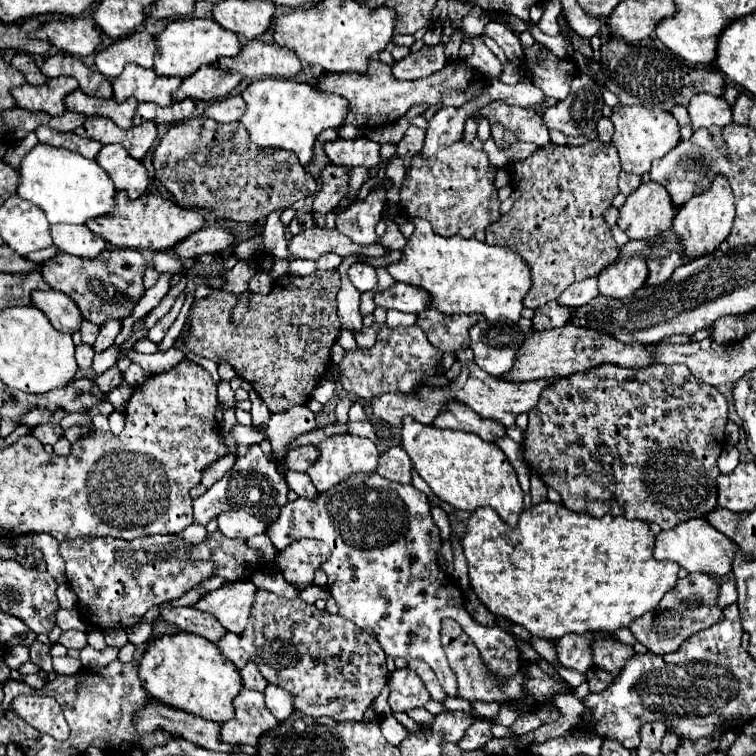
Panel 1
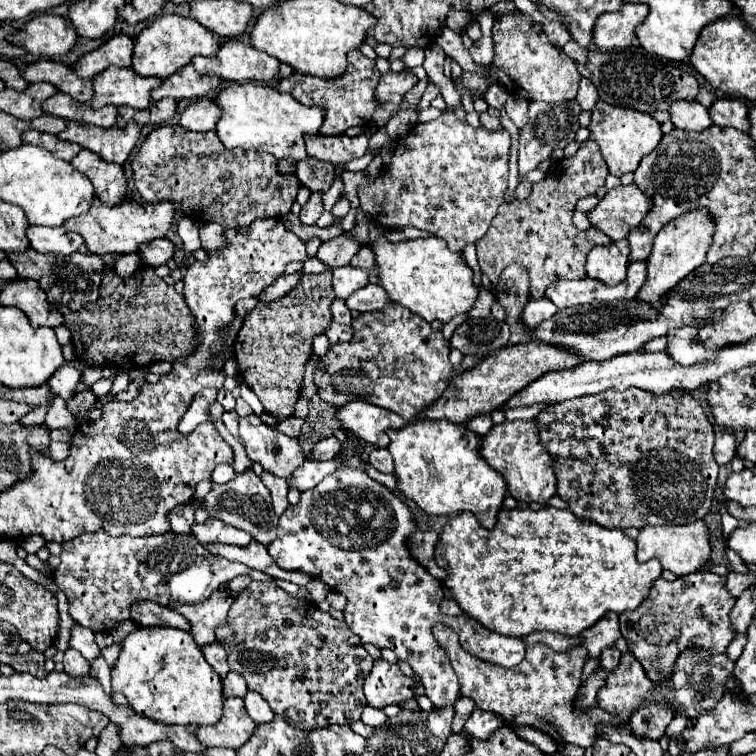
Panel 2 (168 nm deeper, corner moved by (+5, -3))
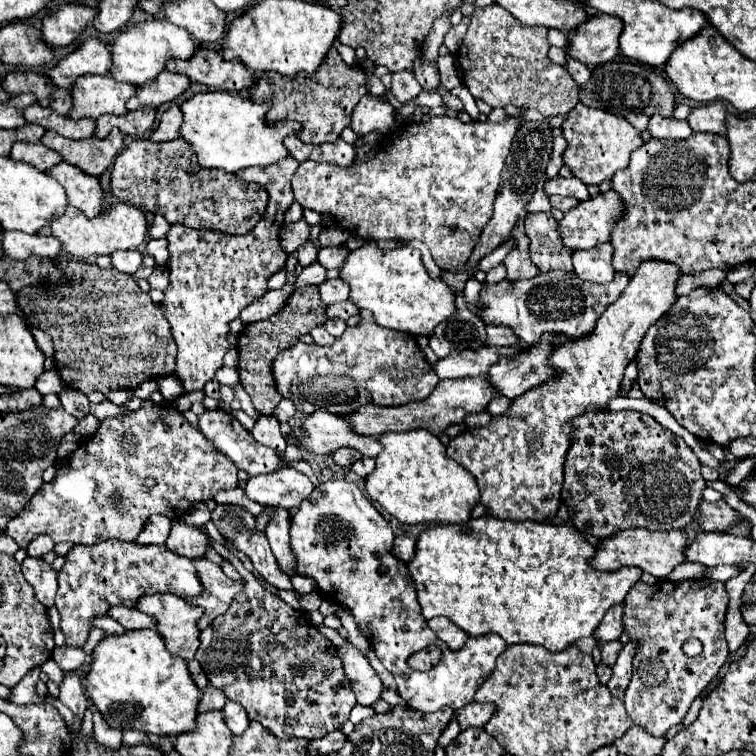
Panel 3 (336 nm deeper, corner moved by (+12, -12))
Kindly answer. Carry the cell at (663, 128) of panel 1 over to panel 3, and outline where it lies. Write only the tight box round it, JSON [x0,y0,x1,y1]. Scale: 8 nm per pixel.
[562,104,644,184]

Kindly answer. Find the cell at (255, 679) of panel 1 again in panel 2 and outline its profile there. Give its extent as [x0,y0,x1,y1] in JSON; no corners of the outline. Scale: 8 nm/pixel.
[223,671,247,697]

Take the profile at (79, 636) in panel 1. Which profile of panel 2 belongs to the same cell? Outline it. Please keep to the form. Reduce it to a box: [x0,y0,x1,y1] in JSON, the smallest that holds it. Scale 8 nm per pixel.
[63,649,91,679]

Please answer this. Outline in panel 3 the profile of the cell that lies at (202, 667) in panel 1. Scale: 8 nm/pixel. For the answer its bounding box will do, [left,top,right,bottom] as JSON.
[86,630,200,736]

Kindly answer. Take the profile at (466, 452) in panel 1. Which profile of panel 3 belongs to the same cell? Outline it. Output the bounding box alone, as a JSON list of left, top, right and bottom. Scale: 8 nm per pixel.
[366,430,480,530]

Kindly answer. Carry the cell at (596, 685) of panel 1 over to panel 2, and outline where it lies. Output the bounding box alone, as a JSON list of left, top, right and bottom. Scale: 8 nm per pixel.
[599,647,621,671]

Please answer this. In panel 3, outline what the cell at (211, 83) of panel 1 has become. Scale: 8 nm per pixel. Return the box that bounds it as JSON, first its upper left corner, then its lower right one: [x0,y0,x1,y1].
[128,72,190,110]

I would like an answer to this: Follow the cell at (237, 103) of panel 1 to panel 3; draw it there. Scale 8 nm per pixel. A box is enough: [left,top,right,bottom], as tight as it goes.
[150,104,184,142]

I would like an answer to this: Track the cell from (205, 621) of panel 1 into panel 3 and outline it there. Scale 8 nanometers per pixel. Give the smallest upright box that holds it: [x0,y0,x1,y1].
[108,606,156,630]

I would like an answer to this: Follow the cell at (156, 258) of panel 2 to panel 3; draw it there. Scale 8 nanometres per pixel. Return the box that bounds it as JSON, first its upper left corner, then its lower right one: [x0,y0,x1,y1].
[112,250,144,274]

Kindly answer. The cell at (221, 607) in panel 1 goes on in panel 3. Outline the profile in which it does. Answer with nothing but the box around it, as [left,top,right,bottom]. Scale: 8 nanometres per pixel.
[136,594,204,660]

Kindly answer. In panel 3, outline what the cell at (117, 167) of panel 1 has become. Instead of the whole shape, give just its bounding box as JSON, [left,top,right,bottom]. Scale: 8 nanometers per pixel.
[46,162,104,218]

